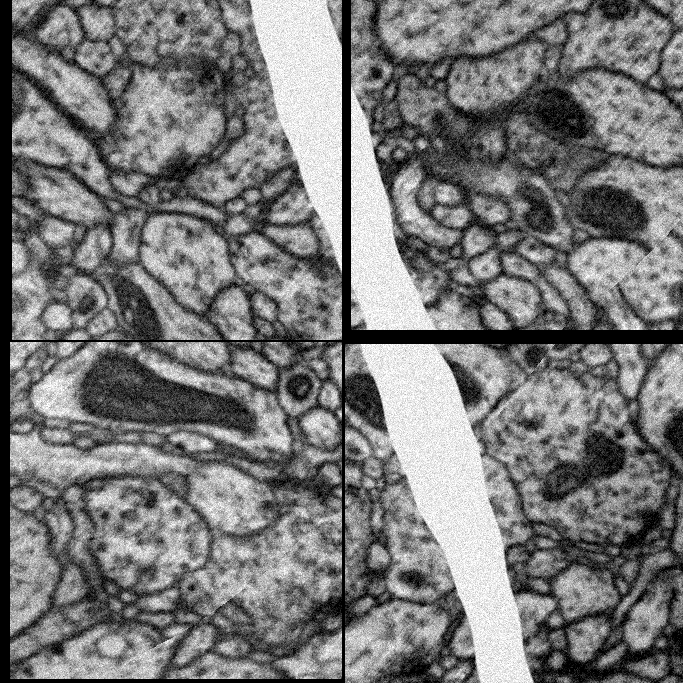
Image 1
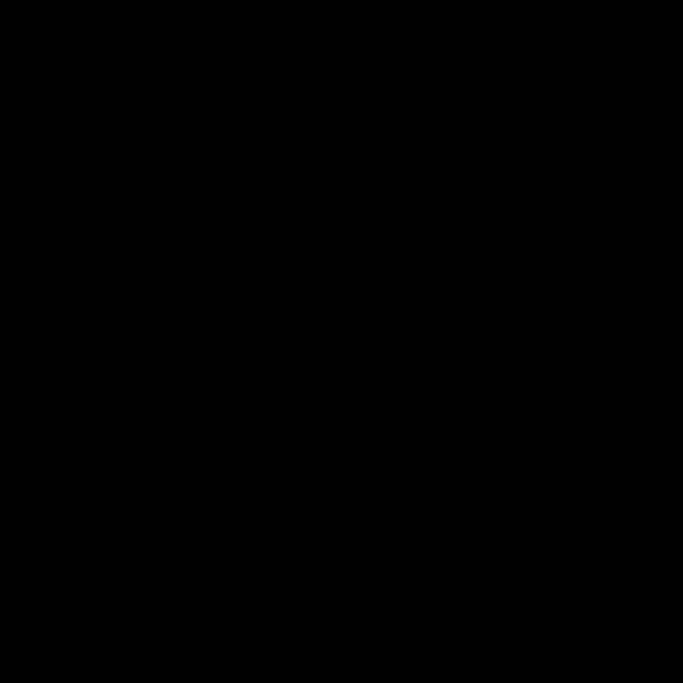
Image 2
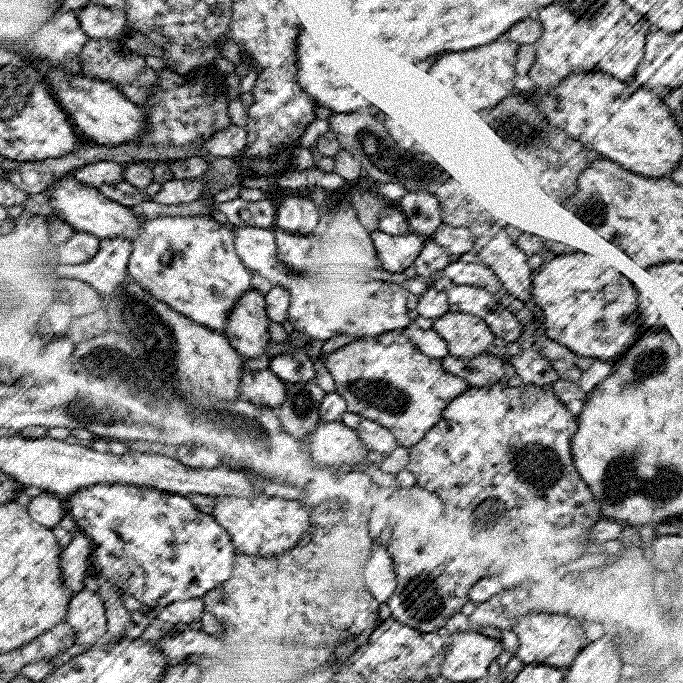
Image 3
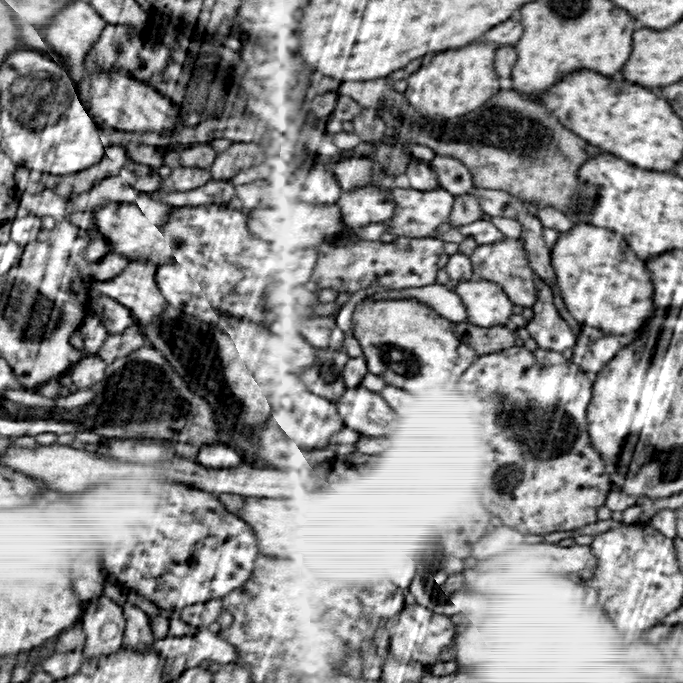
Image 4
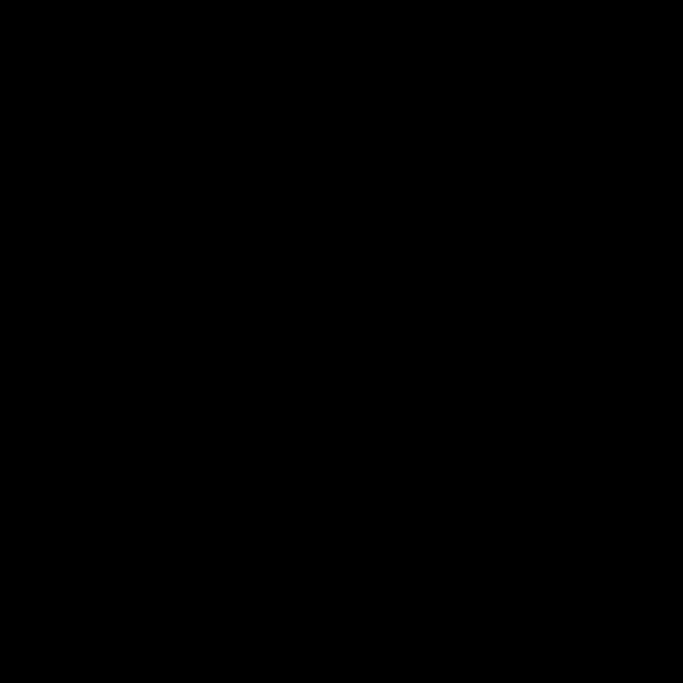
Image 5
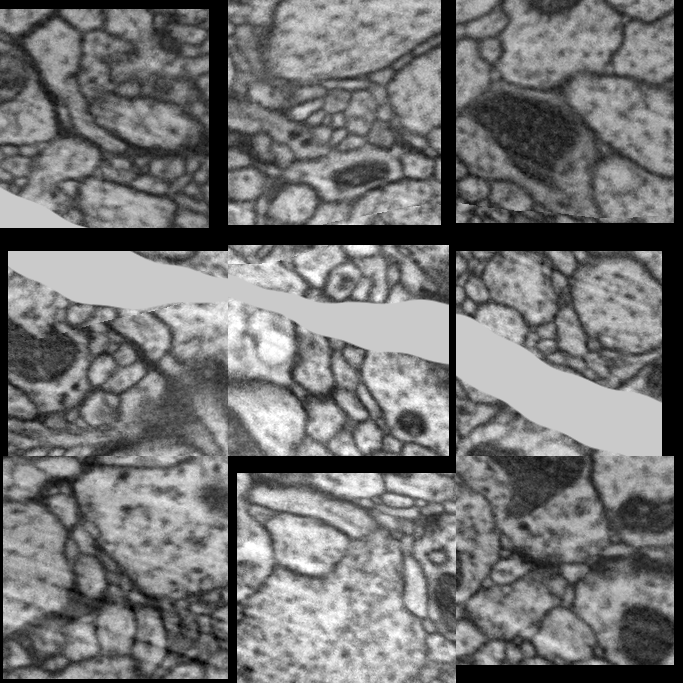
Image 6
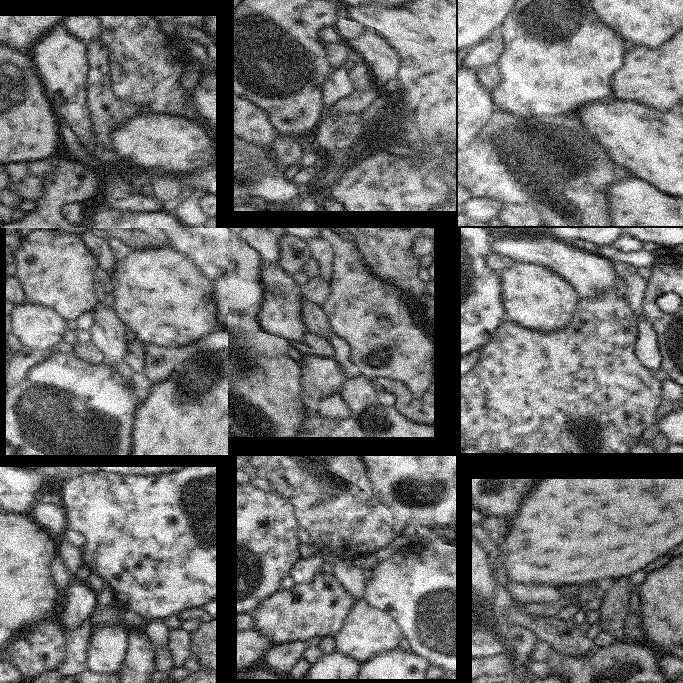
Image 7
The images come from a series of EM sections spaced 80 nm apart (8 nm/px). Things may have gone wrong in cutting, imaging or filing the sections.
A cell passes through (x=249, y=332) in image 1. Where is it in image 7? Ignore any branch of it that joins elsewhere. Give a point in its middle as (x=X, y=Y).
(x=281, y=316)

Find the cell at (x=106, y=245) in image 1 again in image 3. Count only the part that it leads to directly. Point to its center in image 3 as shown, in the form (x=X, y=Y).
(x=82, y=247)

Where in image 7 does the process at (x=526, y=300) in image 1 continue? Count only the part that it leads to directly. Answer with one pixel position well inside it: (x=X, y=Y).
(x=39, y=327)

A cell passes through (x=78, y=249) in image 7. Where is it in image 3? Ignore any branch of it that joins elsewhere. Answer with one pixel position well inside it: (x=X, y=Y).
(x=466, y=300)

